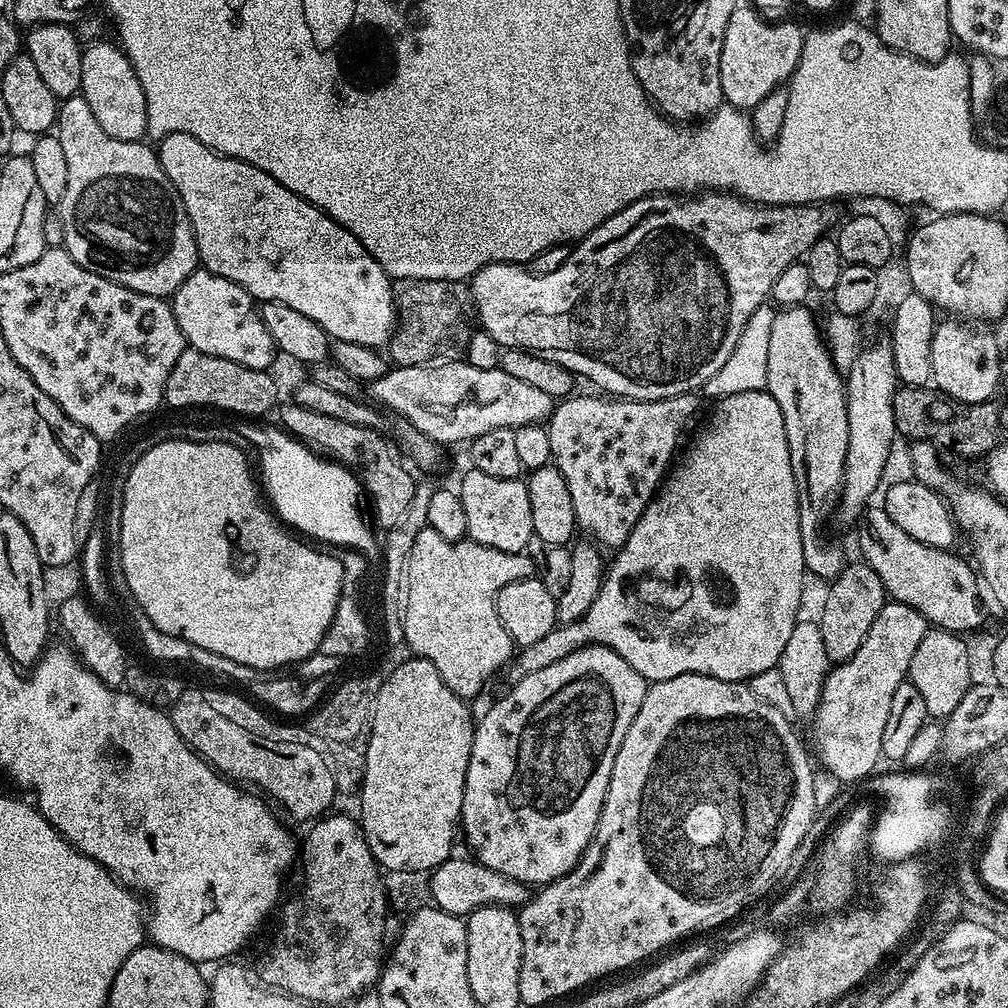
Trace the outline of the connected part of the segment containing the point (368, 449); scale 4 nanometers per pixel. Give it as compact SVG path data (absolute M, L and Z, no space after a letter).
M289 402L284 409L282 408L279 409L279 427L320 457L348 468L360 481L367 499L368 496L372 499L372 512L381 524L381 529L387 530L394 526L394 522L398 522L398 518L406 514L407 508L410 507L410 498L414 498L417 477L411 476L396 461L383 431L366 426L354 426L354 422L342 422L339 418L330 418L330 414L306 410L306 406L295 402Z

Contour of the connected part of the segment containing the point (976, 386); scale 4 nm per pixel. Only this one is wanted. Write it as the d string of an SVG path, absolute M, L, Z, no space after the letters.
M956 318L937 323L934 340L931 342L932 380L935 387L946 395L963 403L984 403L995 397L996 386L1002 376L1000 346L995 336L976 324L967 324Z

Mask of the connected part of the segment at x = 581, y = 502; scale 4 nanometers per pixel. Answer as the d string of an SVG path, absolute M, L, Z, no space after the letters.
M696 392L661 400L626 400L607 394L595 395L573 394L561 399L553 407L552 414L546 421L550 434L551 463L555 464L562 478L566 478L566 486L570 486L577 529L581 533L585 532L588 535L585 537L591 538L601 549L618 550L626 542L626 538L630 538L630 530L634 530L638 518L642 518L652 497L657 495L677 455L676 447L680 444L680 435L695 418L700 400Z

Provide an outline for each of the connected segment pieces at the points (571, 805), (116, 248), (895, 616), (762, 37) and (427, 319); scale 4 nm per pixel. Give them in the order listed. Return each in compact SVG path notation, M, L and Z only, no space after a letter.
M590 644L562 658L562 662L554 662L554 666L546 666L546 670L534 670L534 674L526 674L515 681L511 685L513 688L481 720L479 717L475 721L459 827L462 829L463 839L464 836L468 839L468 848L472 851L469 853L478 863L490 866L490 870L498 870L498 874L506 874L506 878L514 878L529 886L543 886L551 880L562 878L580 861L596 833L606 790L610 786L610 770L614 770L614 758L618 758L618 746L622 746L622 738L626 738L626 730L630 730L630 722L634 722L634 714L638 714L642 706L642 698L648 685L649 681L644 680L642 674L638 674L638 670L634 670L634 666L626 662L626 658L601 644Z
M79 94L72 96L69 100L59 101L54 134L62 142L62 151L66 153L66 194L60 199L58 205L60 228L64 231L64 241L62 241L64 251L69 252L74 258L74 262L78 262L86 270L90 270L94 274L102 274L102 278L110 278L114 282L142 294L161 298L171 297L172 293L178 290L178 286L182 286L182 282L186 282L186 278L190 278L190 274L197 271L200 255L196 249L194 230L190 226L186 206L182 206L182 198L178 198L178 190L174 190L170 178L166 178L160 165L159 155L153 149L151 152L146 146L147 143L139 140L122 142L118 138L110 138L110 134L106 134L106 130L102 130L102 126L98 126L98 121L95 120L90 105L86 103L86 98Z
M885 603L884 609L874 618L862 646L854 653L854 658L835 665L825 678L820 704L811 717L812 736L816 739L815 755L820 760L825 773L840 780L845 785L855 785L855 780L864 782L877 771L876 763L881 763L882 730L886 730L886 718L890 714L890 698L894 690L908 680L910 661L918 642L930 631L930 625L914 606Z
M741 6L730 14L730 22L726 22L726 34L722 38L722 62L720 63L720 85L724 100L733 108L751 110L756 108L766 94L774 89L787 85L792 79L794 70L802 58L805 29L789 22L773 22L765 19L752 6Z
M406 278L393 283L392 299L396 302L396 327L386 345L386 352L395 367L455 364L463 357L474 331L472 290L465 281Z

